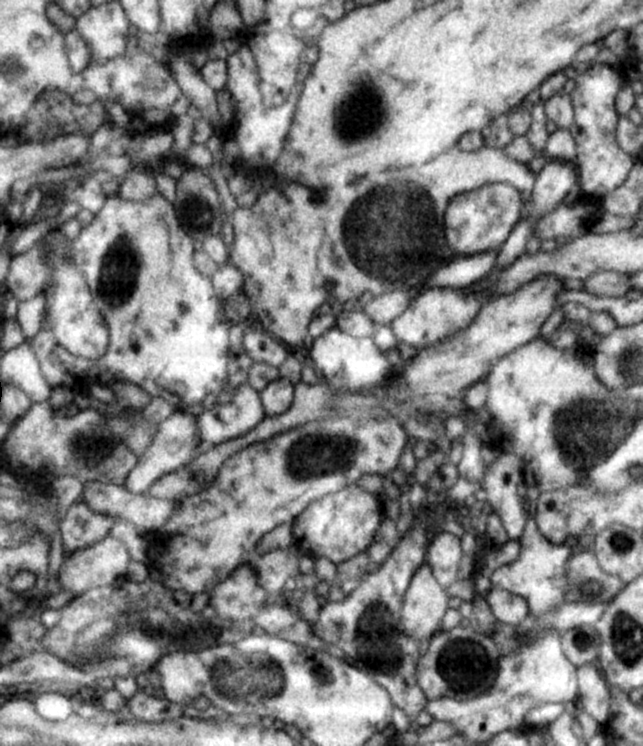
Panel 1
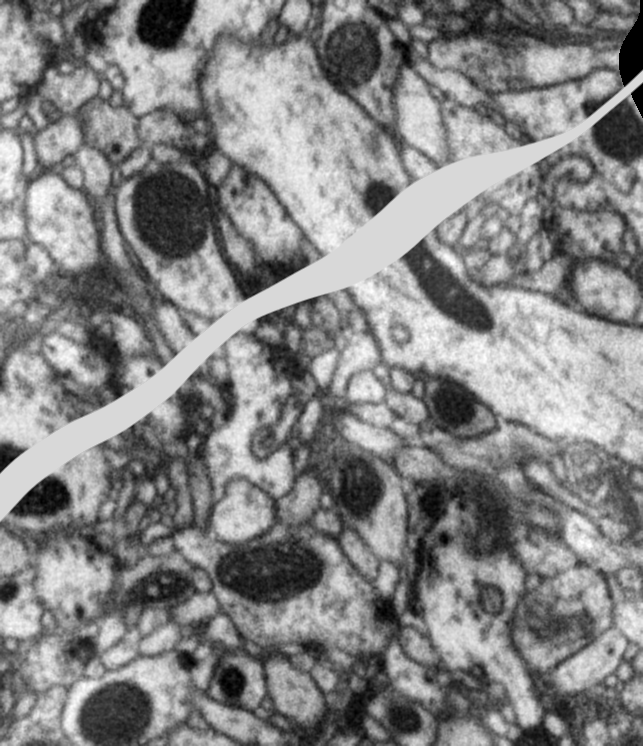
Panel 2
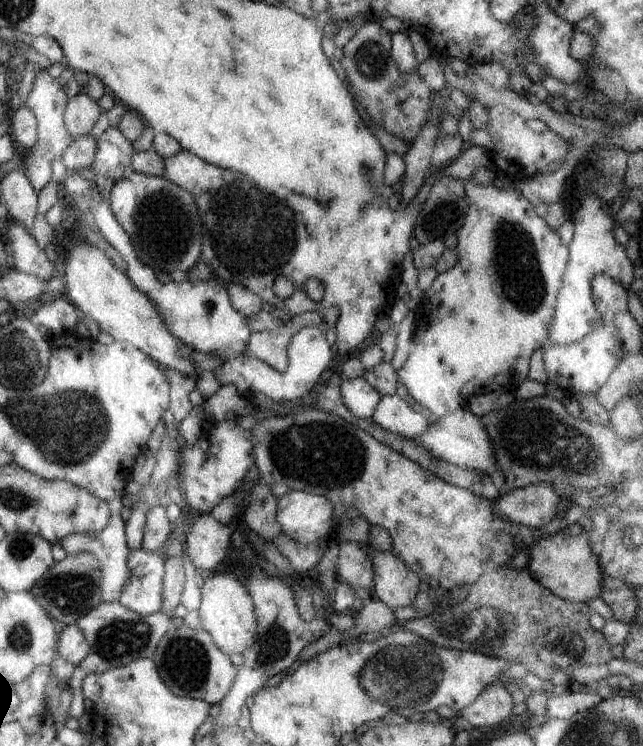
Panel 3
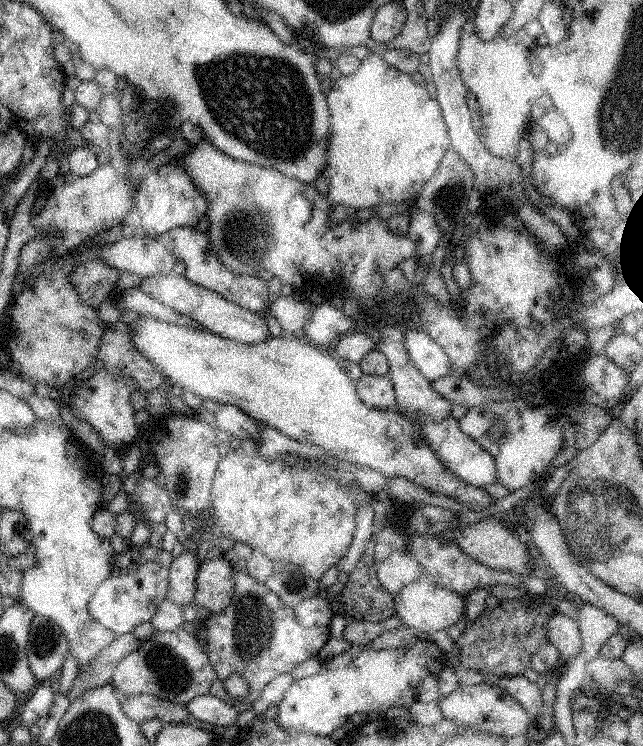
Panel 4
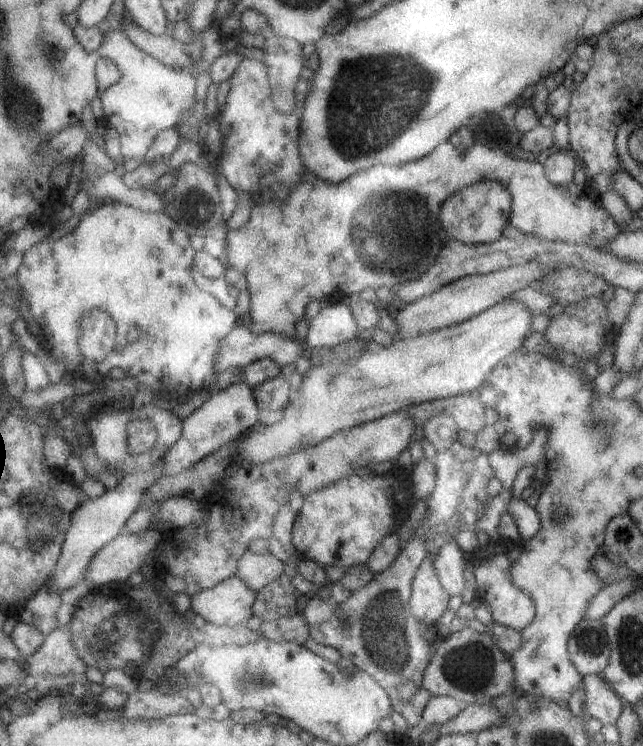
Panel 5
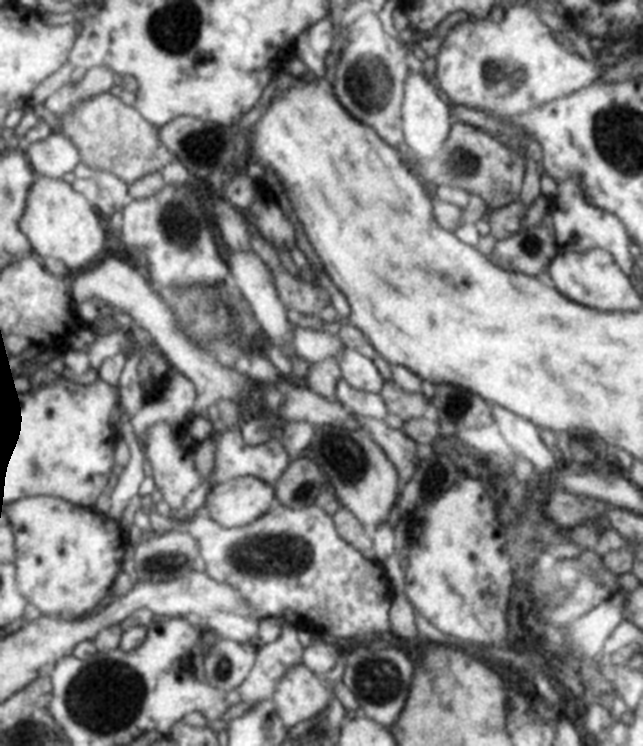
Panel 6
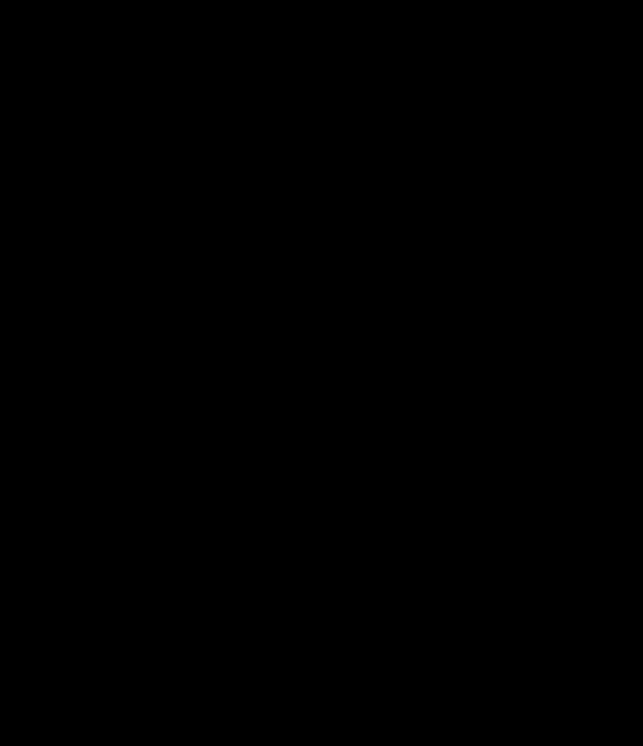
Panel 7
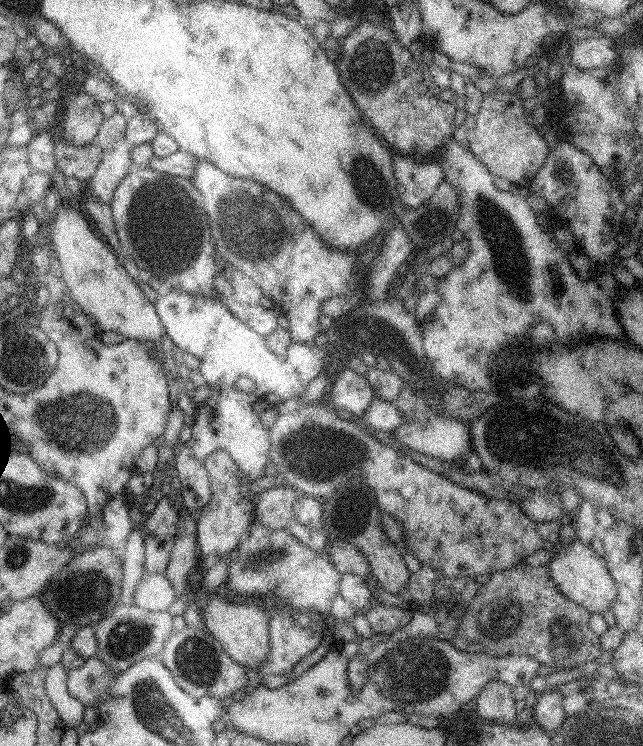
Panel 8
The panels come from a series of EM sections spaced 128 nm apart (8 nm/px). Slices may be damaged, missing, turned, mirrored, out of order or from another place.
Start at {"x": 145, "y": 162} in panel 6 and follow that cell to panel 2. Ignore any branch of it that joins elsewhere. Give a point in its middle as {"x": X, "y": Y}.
{"x": 113, "y": 129}

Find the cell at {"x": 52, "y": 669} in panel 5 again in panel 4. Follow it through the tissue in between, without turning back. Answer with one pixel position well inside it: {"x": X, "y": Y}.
{"x": 562, "y": 632}

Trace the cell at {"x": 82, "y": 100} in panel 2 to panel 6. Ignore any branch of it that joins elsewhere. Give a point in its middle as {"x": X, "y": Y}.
{"x": 99, "y": 80}

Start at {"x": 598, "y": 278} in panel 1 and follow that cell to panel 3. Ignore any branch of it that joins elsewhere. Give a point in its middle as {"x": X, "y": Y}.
{"x": 17, "y": 287}

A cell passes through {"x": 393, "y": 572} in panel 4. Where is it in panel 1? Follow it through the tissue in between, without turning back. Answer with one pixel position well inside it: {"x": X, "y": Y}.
{"x": 273, "y": 569}

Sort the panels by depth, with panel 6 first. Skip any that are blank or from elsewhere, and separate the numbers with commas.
6, 2, 8, 3, 1, 5, 4

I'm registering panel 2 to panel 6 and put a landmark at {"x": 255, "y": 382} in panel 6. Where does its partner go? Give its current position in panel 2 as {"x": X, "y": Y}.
{"x": 260, "y": 389}

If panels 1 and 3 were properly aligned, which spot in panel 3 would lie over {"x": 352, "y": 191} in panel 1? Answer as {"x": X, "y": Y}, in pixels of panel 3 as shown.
{"x": 290, "y": 191}

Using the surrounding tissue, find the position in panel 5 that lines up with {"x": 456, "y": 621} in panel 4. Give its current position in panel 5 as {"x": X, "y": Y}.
{"x": 186, "y": 621}

